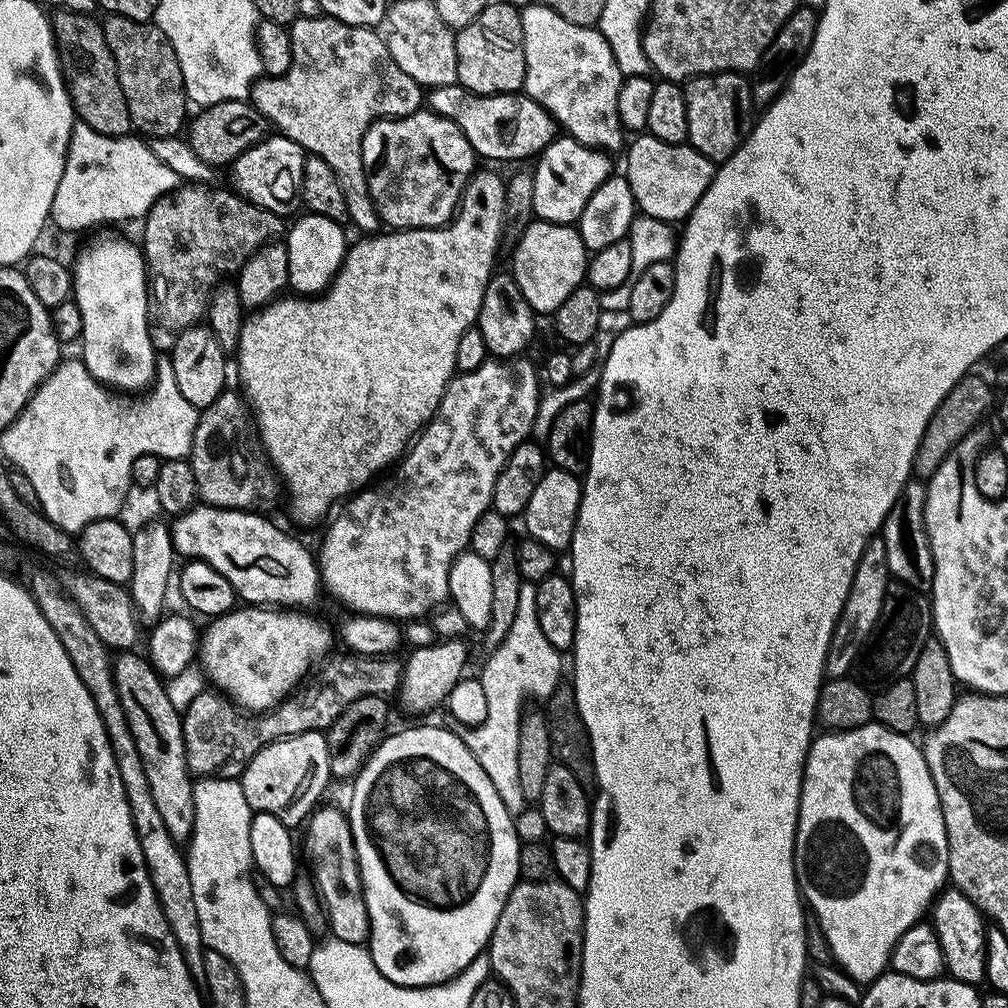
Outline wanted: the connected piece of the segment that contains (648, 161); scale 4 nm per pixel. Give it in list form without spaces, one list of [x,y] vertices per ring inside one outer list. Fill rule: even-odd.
[[[647,134],[637,135],[633,140],[636,141],[633,144],[631,141],[626,152],[626,177],[637,209],[643,215],[658,218],[658,222],[683,225],[694,214],[698,202],[702,202],[706,190],[710,190],[718,171],[717,165],[688,144],[667,144]]]

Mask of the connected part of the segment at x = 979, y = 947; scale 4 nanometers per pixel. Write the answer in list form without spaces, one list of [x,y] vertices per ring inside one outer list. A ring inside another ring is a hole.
[[[945,890],[935,901],[930,916],[944,951],[947,975],[962,983],[983,985],[988,975],[988,932],[984,928],[984,913],[974,906],[974,902],[970,902],[970,898],[966,898],[966,894]]]

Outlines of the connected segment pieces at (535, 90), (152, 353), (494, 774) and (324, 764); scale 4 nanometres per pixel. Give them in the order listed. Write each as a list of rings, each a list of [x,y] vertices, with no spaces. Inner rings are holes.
[[[532,2],[532,5],[521,11],[522,38],[526,46],[526,82],[524,92],[533,100],[538,102],[555,118],[557,125],[564,128],[571,139],[577,140],[582,146],[594,148],[598,152],[615,154],[623,153],[626,148],[624,136],[626,129],[620,121],[618,114],[618,94],[622,90],[626,77],[619,69],[615,60],[614,50],[610,42],[596,28],[583,28],[574,26],[574,22],[566,22],[566,18],[554,14],[546,6],[539,2]]]
[[[100,240],[74,263],[74,303],[82,310],[82,363],[97,382],[124,392],[151,389],[158,353],[150,342],[148,301],[150,281],[143,251],[128,240]]]
[[[526,586],[522,590],[522,603],[518,606],[518,622],[514,622],[514,630],[506,634],[506,642],[491,653],[484,673],[479,673],[482,690],[486,690],[486,703],[490,714],[486,714],[486,722],[480,728],[471,729],[464,736],[466,746],[478,758],[478,766],[486,770],[490,782],[494,782],[494,790],[498,790],[498,798],[506,810],[514,818],[520,818],[526,809],[526,801],[522,794],[522,778],[518,775],[518,742],[520,741],[520,723],[529,707],[528,700],[547,702],[562,683],[560,671],[563,670],[562,653],[550,646],[546,634],[542,634],[542,626],[538,626],[538,610],[536,609],[536,589]]]
[[[323,732],[292,736],[289,740],[279,740],[266,746],[262,750],[262,754],[258,754],[258,758],[254,758],[254,762],[250,762],[250,766],[242,777],[246,802],[250,802],[253,813],[279,816],[281,822],[289,826],[295,825],[294,822],[299,818],[300,812],[304,818],[311,817],[314,809],[321,803],[319,800],[323,798],[328,783],[333,783],[334,780],[330,762],[331,753],[327,735]]]

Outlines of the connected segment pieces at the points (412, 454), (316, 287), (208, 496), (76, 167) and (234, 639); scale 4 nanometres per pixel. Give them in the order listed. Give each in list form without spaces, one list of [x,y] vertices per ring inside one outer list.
[[[490,358],[478,370],[465,372],[457,375],[450,382],[446,394],[440,403],[440,409],[436,412],[428,427],[420,433],[418,439],[408,449],[403,460],[399,461],[395,469],[396,477],[393,480],[385,479],[381,488],[377,486],[369,487],[367,490],[351,497],[343,505],[344,513],[332,524],[332,529],[328,532],[328,537],[324,540],[324,545],[318,552],[318,563],[320,566],[320,578],[323,587],[336,600],[341,600],[352,614],[362,616],[381,616],[387,620],[405,622],[404,620],[420,620],[423,616],[431,617],[441,606],[447,605],[450,600],[450,570],[454,562],[469,551],[472,542],[472,531],[474,526],[478,526],[478,518],[486,514],[492,507],[494,498],[494,486],[498,486],[498,478],[514,450],[518,446],[529,443],[530,437],[536,431],[536,419],[542,399],[540,384],[542,385],[542,376],[527,358],[509,359],[505,362],[503,359]]]
[[[311,214],[304,217],[286,232],[286,243],[290,254],[290,288],[304,298],[319,296],[328,291],[334,278],[340,273],[344,259],[348,256],[350,239],[344,233],[345,225],[338,220]]]
[[[225,390],[214,406],[200,413],[190,457],[194,478],[198,478],[198,494],[209,508],[264,514],[269,511],[267,508],[275,506],[279,496],[281,499],[282,481],[254,443],[254,424],[247,400],[239,391],[232,391]]]
[[[77,130],[71,136],[66,170],[51,207],[51,223],[64,232],[82,232],[97,225],[126,222],[134,218],[142,220],[157,201],[175,192],[181,182],[180,176],[161,162],[141,137],[112,137],[98,134],[98,130]]]
[[[248,606],[243,610],[245,612],[233,610],[226,616],[213,619],[209,623],[212,625],[203,629],[202,639],[199,641],[198,664],[215,691],[227,696],[236,707],[245,712],[263,714],[284,703],[313,675],[317,666],[323,665],[333,655],[334,632],[322,621],[315,620],[312,614],[305,614],[300,610],[273,610],[255,606]]]

